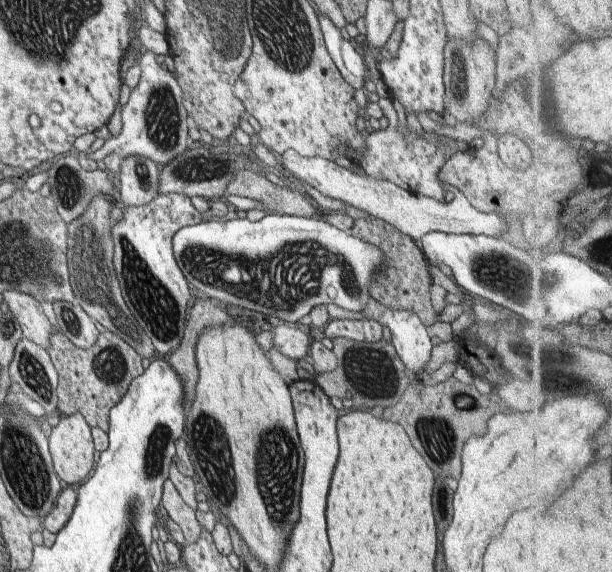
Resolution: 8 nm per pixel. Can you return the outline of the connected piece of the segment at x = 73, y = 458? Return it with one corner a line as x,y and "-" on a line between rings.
81,413
61,415
48,438
48,449
56,475
67,485
83,483
90,475
95,461
92,428

